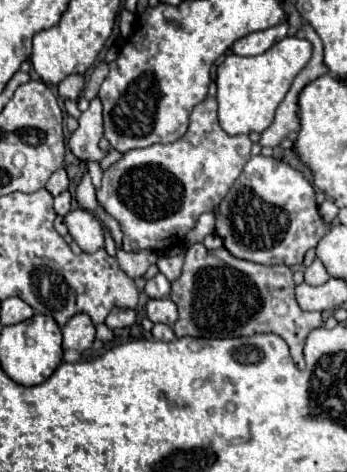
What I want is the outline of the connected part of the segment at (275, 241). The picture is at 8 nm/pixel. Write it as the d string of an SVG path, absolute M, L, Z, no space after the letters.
M260 154L248 160L242 174L232 184L230 192L220 202L216 212L216 234L222 238L224 248L232 256L250 260L256 264L286 264L286 266L302 264L306 250L316 248L316 244L326 232L328 232L328 226L318 212L312 184L298 170L284 164L282 160L266 158Z

